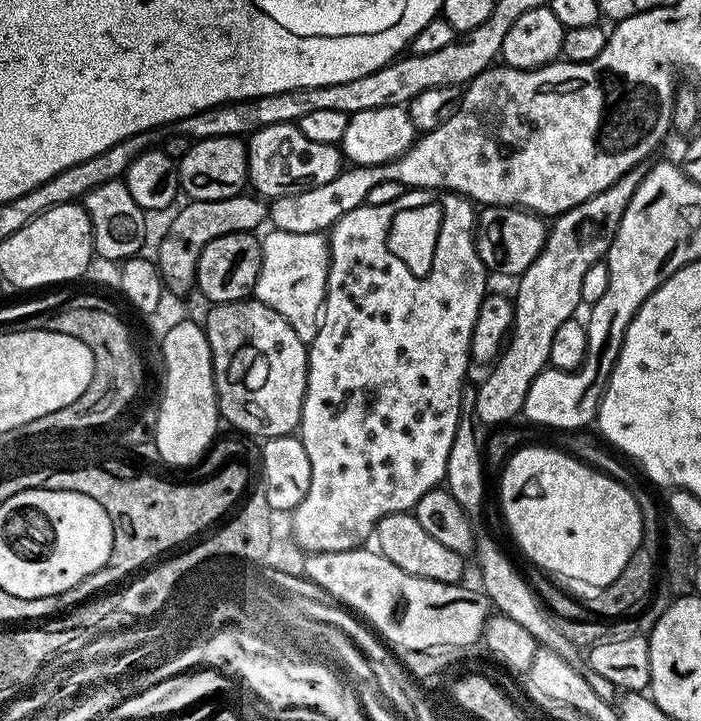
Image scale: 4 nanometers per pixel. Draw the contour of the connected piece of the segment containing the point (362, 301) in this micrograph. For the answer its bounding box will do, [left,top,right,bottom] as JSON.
[292,190,490,553]

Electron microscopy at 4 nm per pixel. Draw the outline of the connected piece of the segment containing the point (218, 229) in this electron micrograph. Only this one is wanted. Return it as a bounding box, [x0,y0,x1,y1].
[154,194,270,293]

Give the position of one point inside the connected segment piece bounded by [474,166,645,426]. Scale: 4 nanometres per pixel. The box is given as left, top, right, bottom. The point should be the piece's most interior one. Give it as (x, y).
(549, 292)

